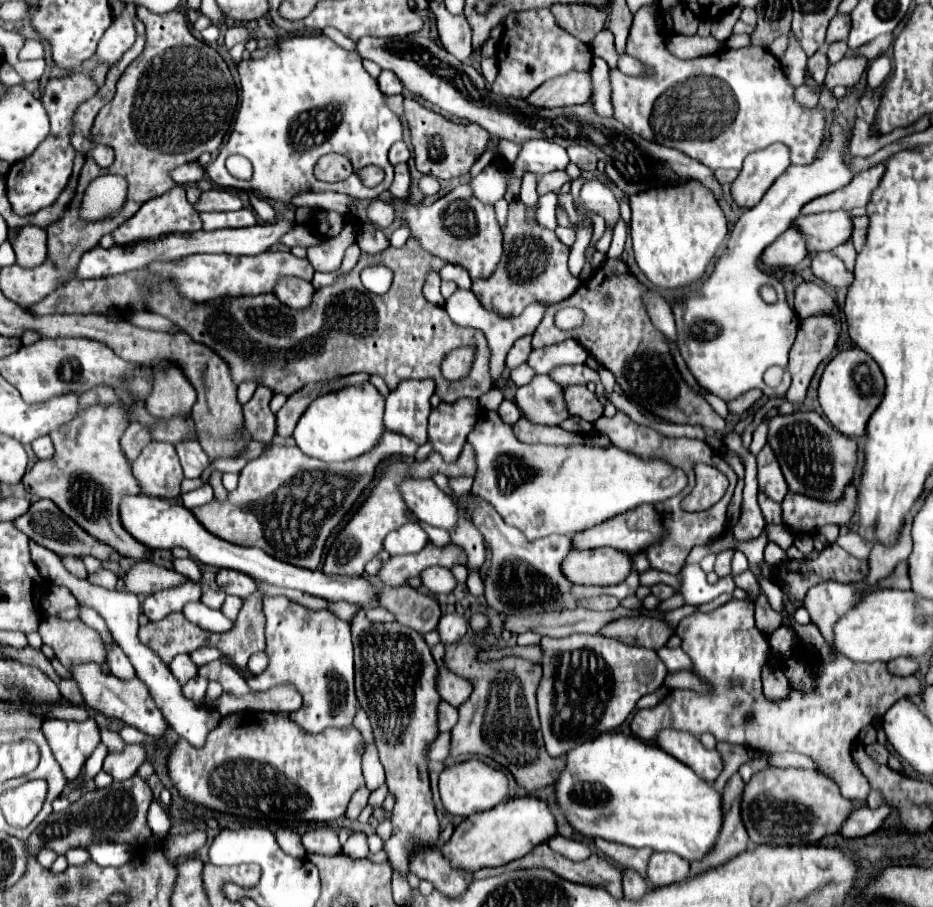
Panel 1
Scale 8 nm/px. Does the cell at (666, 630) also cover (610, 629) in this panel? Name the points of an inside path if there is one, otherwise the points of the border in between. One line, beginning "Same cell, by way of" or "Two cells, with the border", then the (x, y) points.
Same cell, by way of (641, 619)

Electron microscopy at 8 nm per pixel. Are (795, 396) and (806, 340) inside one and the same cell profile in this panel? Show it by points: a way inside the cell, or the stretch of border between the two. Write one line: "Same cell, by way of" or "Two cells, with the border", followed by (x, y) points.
Same cell, by way of (795, 379), (803, 373)

